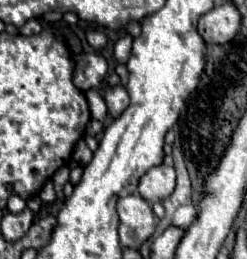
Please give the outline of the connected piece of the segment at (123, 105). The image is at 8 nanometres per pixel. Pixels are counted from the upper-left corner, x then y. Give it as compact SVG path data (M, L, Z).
M112 86L110 90L106 90L104 100L108 104L108 112L112 118L118 118L128 108L128 102L130 102L128 92L122 86Z

